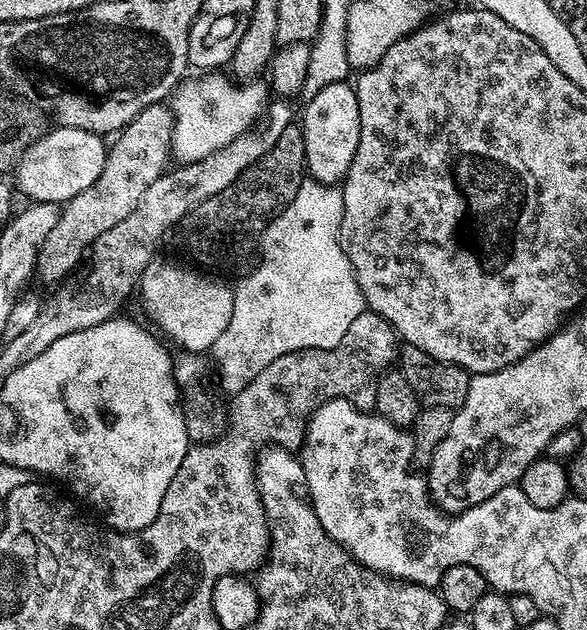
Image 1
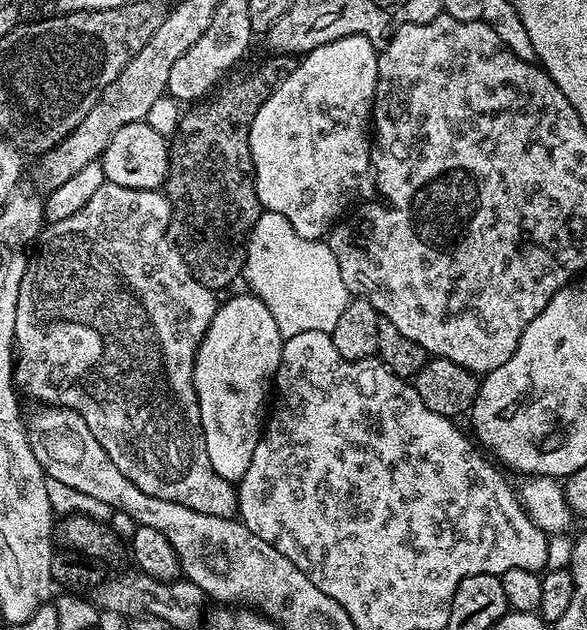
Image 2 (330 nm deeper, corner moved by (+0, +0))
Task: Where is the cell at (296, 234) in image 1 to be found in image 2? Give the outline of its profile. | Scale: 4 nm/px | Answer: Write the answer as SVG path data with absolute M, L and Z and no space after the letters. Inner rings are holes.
M267 210L261 214L260 224L254 226L248 235L242 280L252 287L249 288L251 295L260 299L266 310L274 314L274 322L278 322L278 330L285 338L306 330L332 333L350 301L346 282L342 282L342 270L327 243L302 238L302 234L298 234L298 230L294 230L294 226L282 218L282 214Z

